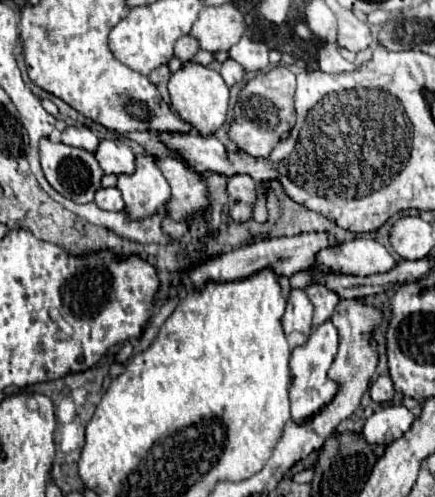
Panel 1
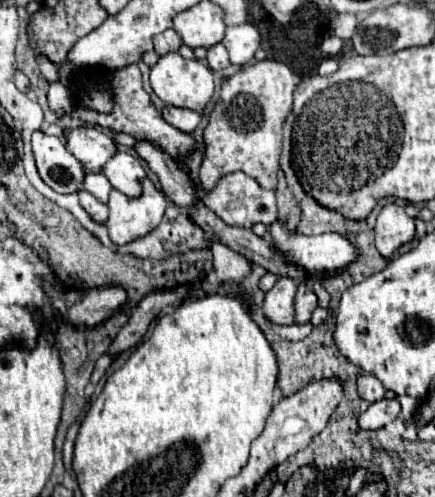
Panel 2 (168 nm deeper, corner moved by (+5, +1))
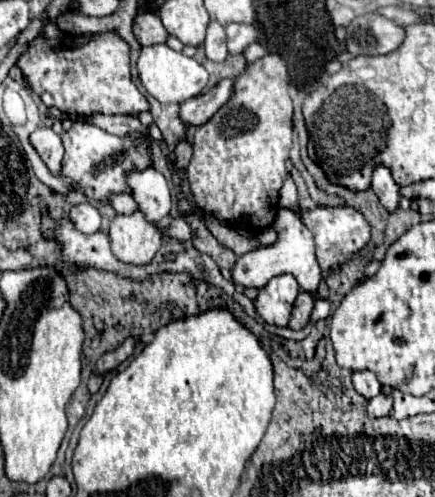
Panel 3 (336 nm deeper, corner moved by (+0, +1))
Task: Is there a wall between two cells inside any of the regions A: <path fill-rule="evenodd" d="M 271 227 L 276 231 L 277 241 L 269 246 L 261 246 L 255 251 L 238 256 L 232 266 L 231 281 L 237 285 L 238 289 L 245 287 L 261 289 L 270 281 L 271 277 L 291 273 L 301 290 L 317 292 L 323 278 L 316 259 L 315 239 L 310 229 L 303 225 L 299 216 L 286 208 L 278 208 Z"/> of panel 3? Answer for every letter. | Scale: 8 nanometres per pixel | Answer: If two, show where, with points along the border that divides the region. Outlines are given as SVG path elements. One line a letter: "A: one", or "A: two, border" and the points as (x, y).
A: one

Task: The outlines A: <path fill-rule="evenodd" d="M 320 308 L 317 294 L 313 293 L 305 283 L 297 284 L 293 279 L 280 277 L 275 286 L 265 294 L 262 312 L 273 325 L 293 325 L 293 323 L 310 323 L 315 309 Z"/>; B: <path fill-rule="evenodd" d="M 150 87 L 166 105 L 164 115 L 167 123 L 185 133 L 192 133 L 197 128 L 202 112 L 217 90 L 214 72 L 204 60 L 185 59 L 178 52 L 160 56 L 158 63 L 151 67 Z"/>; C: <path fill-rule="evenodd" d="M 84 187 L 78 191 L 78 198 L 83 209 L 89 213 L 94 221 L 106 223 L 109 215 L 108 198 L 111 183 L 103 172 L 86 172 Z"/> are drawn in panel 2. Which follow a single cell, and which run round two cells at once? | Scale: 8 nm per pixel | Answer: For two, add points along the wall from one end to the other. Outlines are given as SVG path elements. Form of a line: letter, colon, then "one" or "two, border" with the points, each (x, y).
A: two, border (298, 284), (294, 296), (295, 322)
B: two, border (166, 106), (187, 107), (201, 112)
C: two, border (82, 189), (88, 190), (100, 200), (107, 202)

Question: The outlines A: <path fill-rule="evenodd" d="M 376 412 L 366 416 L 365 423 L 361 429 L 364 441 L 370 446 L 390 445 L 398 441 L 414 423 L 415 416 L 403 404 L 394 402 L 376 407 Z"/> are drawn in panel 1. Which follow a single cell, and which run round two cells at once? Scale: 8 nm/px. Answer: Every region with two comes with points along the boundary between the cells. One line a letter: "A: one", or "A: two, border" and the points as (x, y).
A: one

